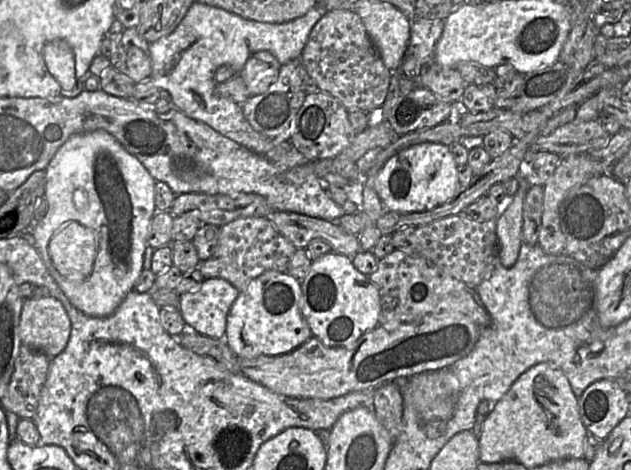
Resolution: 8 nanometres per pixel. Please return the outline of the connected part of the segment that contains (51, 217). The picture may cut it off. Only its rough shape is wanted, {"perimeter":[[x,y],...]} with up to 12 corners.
{"perimeter":[[103,129],[72,135],[46,169],[43,248],[75,221],[90,275],[47,268],[71,304],[111,315],[134,288],[156,180]]}

